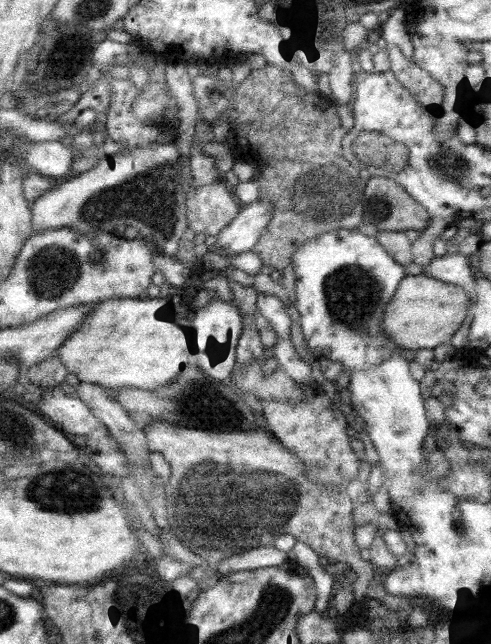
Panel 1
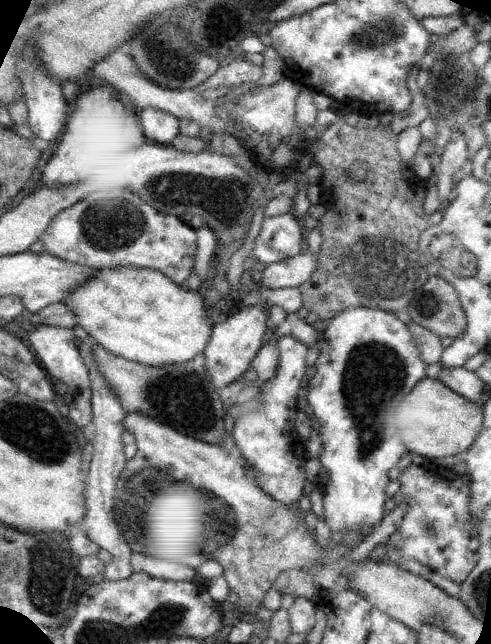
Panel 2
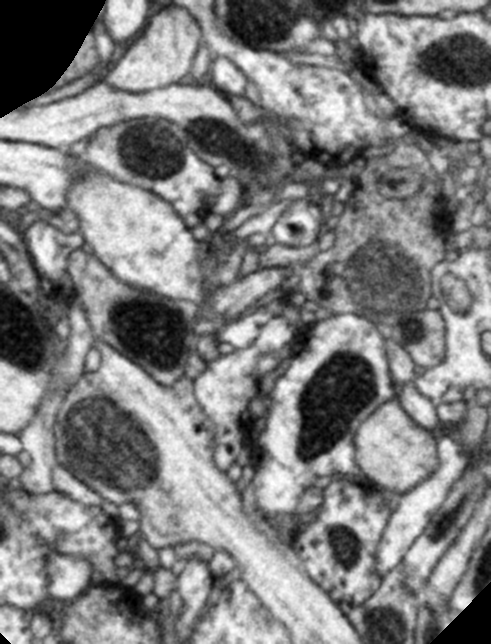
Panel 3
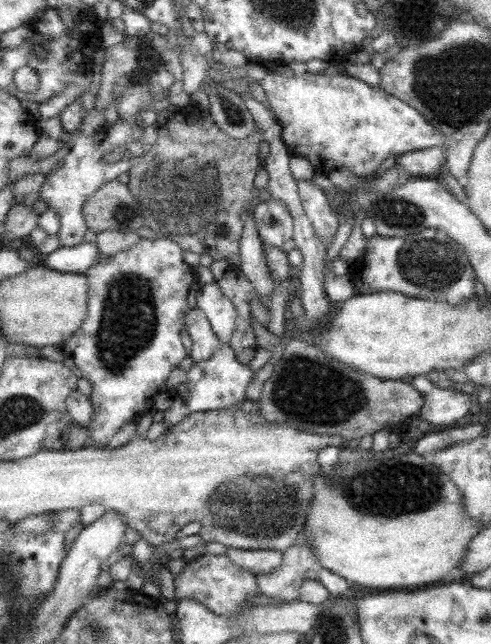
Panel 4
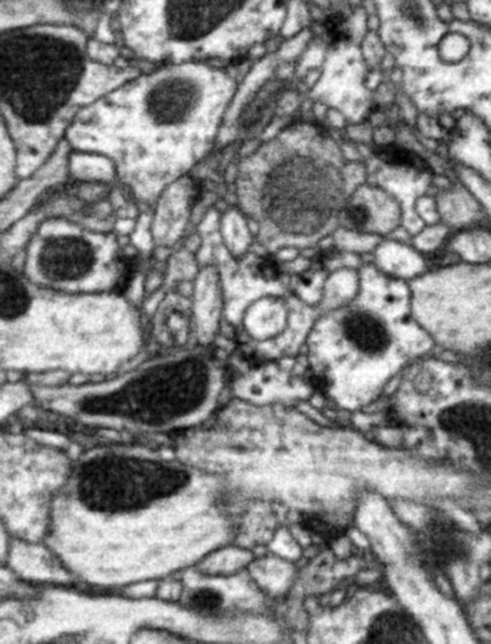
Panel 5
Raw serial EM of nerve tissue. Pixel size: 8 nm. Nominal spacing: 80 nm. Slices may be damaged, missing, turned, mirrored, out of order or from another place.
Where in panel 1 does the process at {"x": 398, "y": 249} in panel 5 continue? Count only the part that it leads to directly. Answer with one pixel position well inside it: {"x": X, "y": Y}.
{"x": 453, "y": 269}

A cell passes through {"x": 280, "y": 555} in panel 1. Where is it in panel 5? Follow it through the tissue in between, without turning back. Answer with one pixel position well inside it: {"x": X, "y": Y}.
{"x": 228, "y": 561}

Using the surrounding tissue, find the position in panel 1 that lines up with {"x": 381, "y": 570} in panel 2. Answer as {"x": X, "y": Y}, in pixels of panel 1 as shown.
{"x": 446, "y": 469}

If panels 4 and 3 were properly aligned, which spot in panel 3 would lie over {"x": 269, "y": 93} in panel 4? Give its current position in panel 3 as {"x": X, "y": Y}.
{"x": 389, "y": 142}

